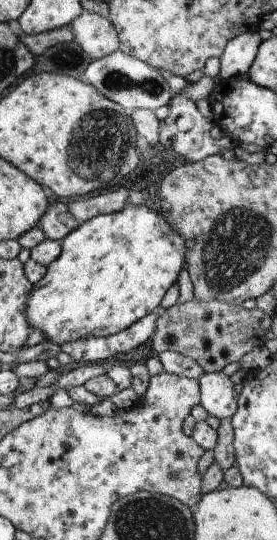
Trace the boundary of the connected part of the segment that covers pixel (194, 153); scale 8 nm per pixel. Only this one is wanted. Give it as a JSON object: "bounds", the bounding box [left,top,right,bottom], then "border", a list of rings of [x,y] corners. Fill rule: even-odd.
{"bounds":[159,94,237,162],"border":[[[175,94],[169,106],[169,115],[161,122],[163,127],[159,135],[159,141],[165,148],[172,148],[175,152],[185,156],[187,160],[195,162],[213,155],[219,155],[221,150],[233,150],[236,147],[237,143],[229,136],[220,139],[213,138],[211,128],[215,125],[214,120],[203,116],[197,109],[195,102],[190,98]]]}

